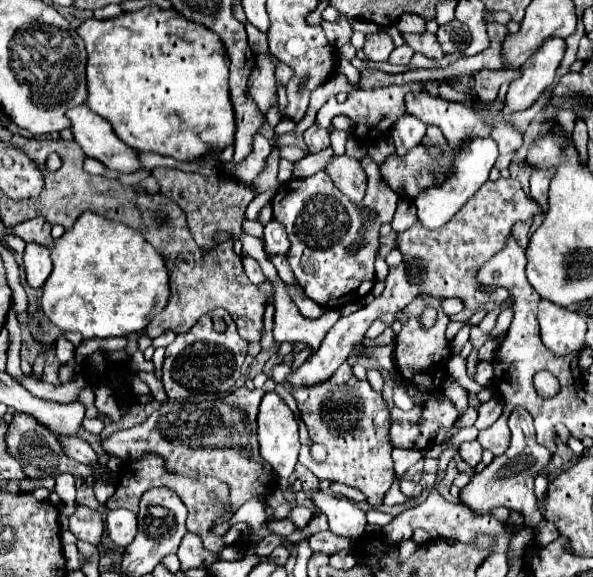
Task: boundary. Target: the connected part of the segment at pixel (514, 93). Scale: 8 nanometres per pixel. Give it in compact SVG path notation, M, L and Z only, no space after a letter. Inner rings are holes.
M549 39L533 53L533 57L529 57L529 61L519 67L523 77L509 85L503 115L523 111L539 99L545 87L551 85L555 69L565 55L565 49L567 43L563 39Z

